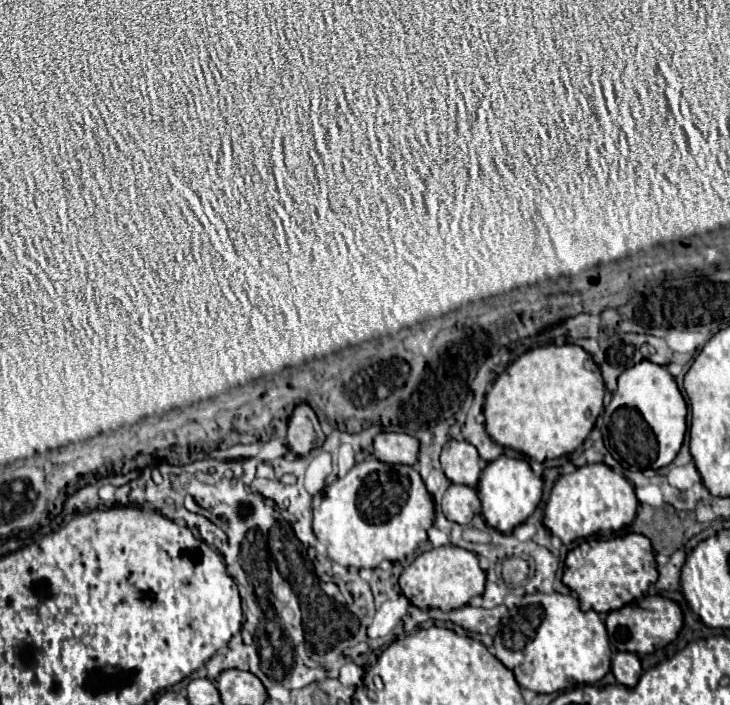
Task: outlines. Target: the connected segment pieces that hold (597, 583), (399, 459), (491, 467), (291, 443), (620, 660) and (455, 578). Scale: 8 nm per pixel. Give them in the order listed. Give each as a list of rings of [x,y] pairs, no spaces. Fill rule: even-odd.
[[[630,533],[608,541],[582,541],[578,547],[574,547],[574,551],[566,555],[562,581],[578,595],[580,607],[584,611],[594,609],[596,613],[608,613],[640,599],[640,595],[656,583],[656,575],[658,571],[650,541],[644,535]]]
[[[380,433],[374,439],[374,455],[384,463],[414,465],[418,461],[420,441],[406,433]]]
[[[504,455],[490,461],[478,483],[478,497],[482,501],[482,515],[486,523],[502,533],[512,533],[514,527],[524,523],[542,501],[542,487],[542,479],[532,473],[528,461],[510,459]]]
[[[302,403],[294,409],[290,421],[288,421],[288,447],[296,455],[308,455],[312,449],[318,449],[324,443],[324,433],[320,429],[316,413],[310,409],[310,405]]]
[[[616,653],[612,659],[612,673],[620,685],[634,687],[642,673],[640,659],[632,653]]]
[[[444,545],[418,555],[400,575],[402,593],[420,609],[452,611],[464,607],[472,597],[484,593],[484,585],[486,573],[478,565],[478,555],[454,545]]]

